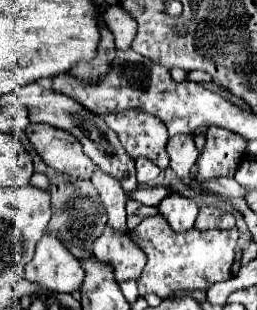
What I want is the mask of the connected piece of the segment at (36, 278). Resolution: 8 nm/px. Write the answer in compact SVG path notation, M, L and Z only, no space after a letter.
M45 234L35 248L35 256L33 260L27 264L27 280L29 282L37 282L43 288L51 290L51 292L75 292L79 288L79 284L83 282L83 268L77 262L77 258L53 236Z

